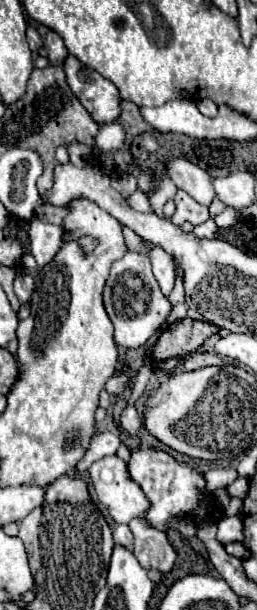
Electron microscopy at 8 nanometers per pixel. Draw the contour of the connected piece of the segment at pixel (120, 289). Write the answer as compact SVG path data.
M127 252L121 260L113 262L107 284L103 288L103 304L115 328L115 342L123 348L145 346L149 338L159 332L161 324L173 310L151 272L151 262L145 254L139 252Z

